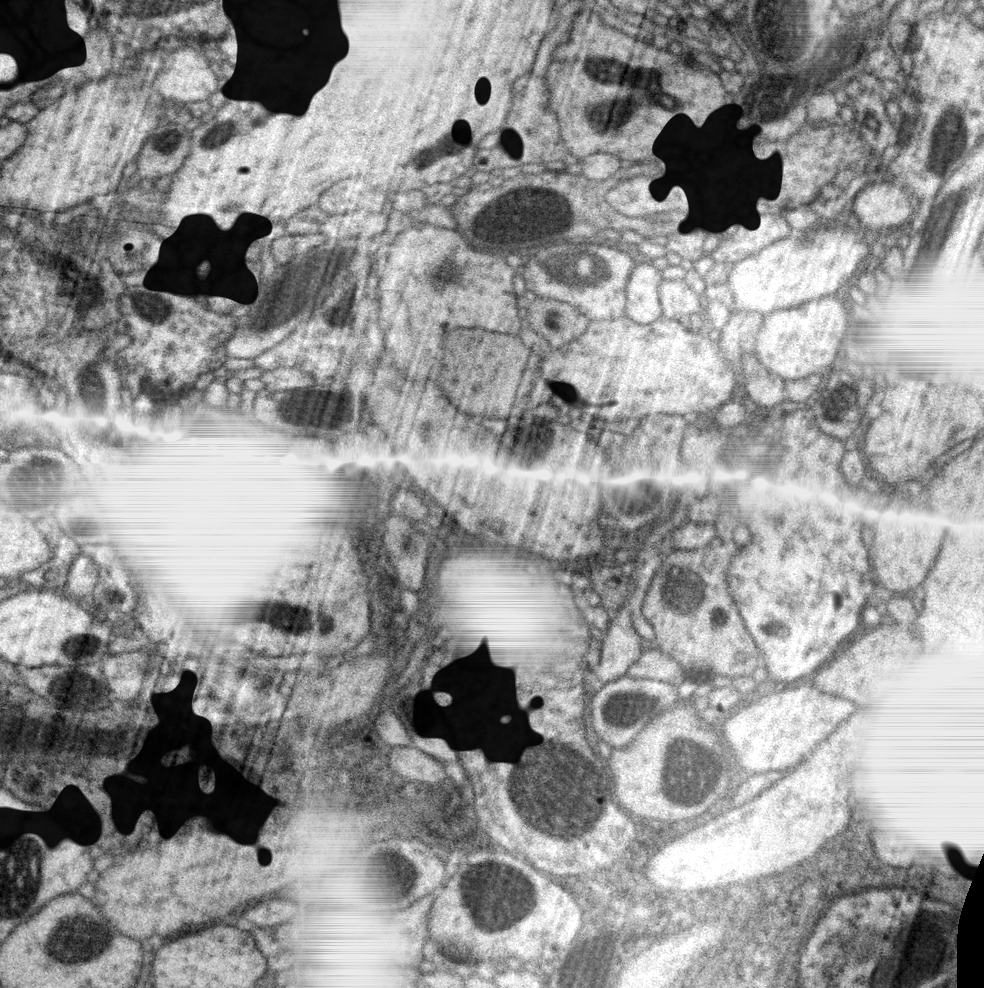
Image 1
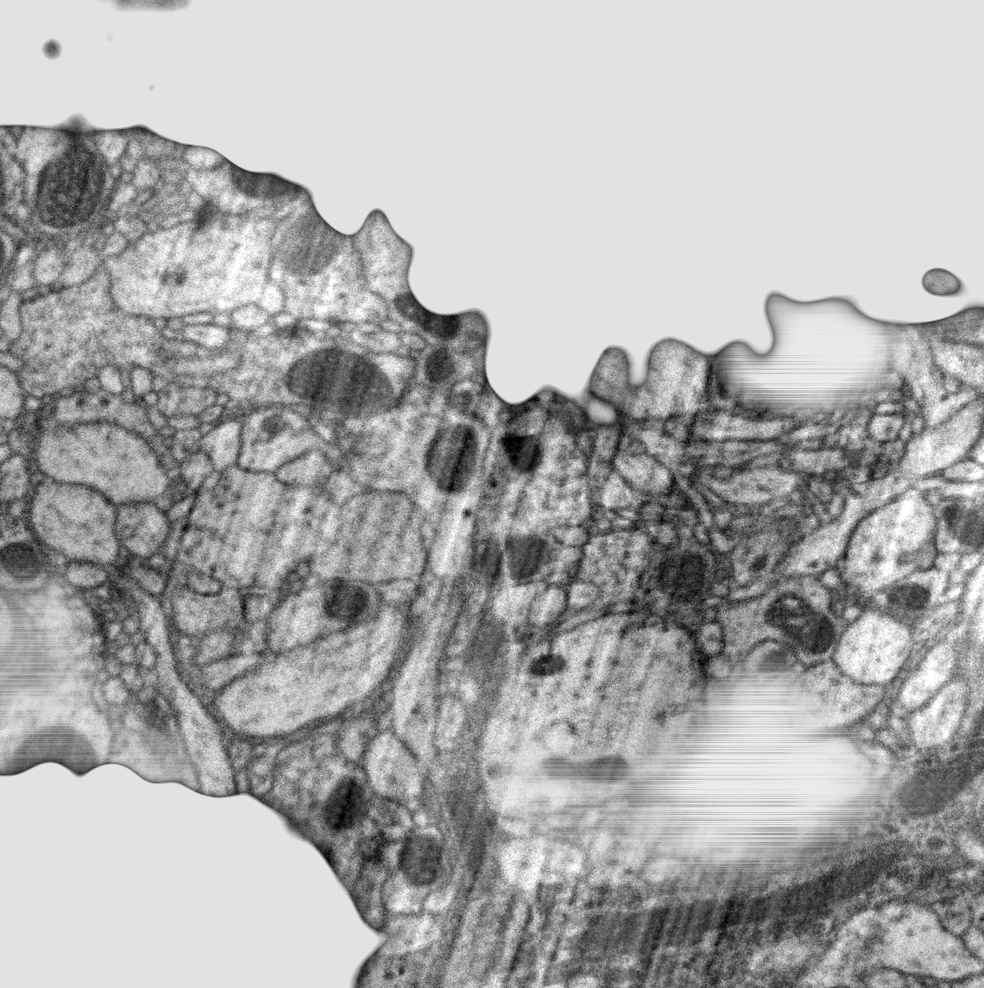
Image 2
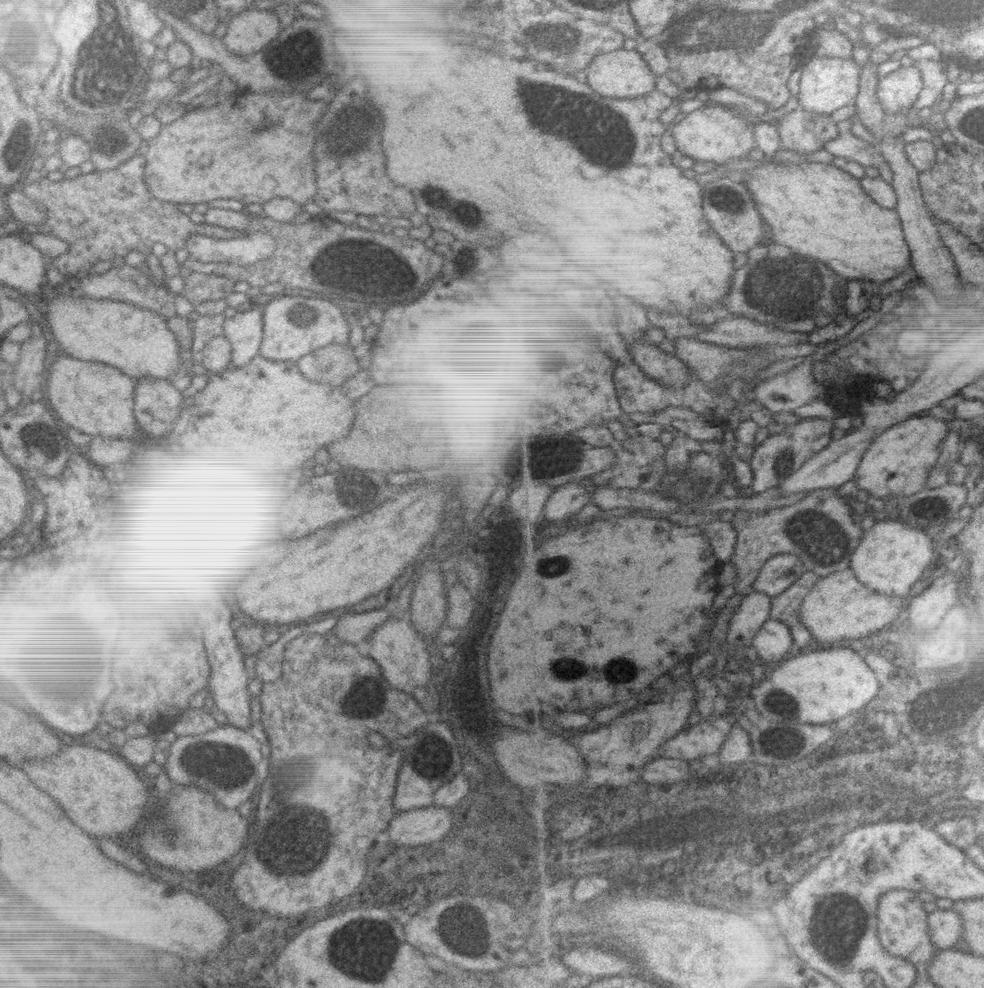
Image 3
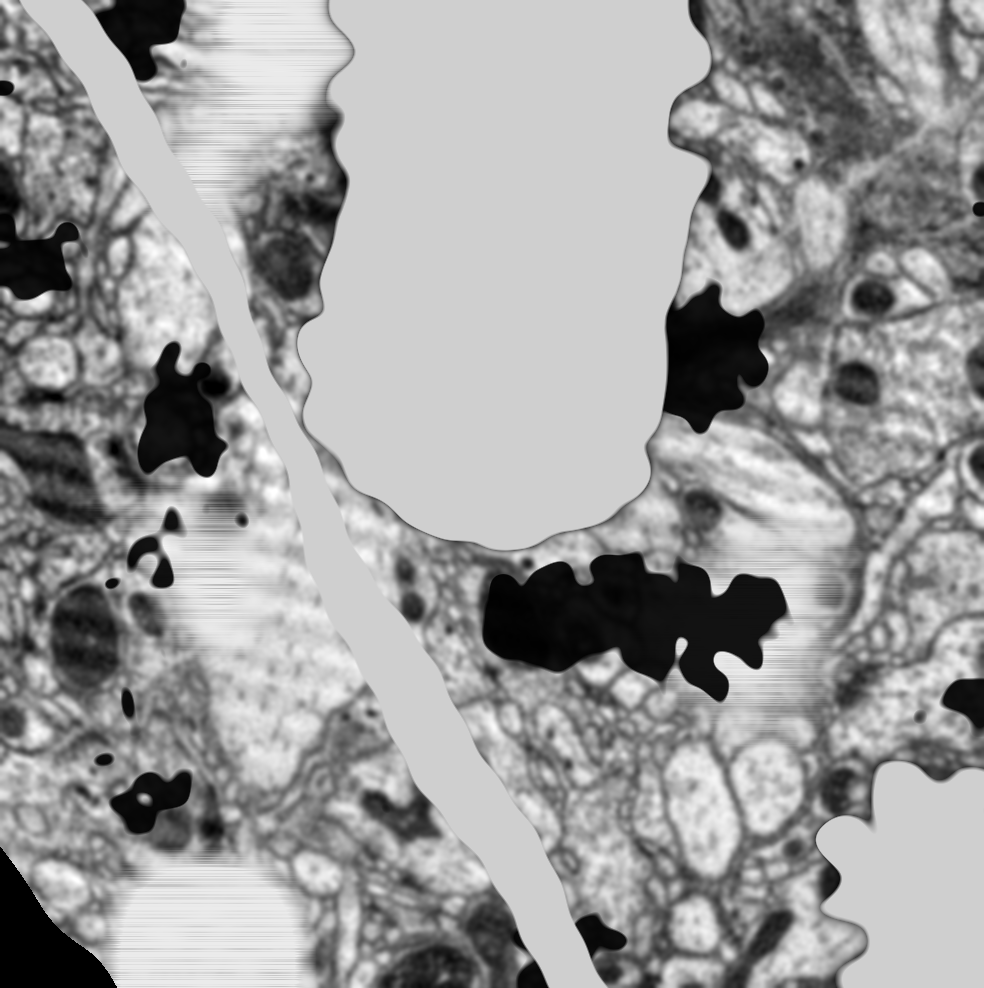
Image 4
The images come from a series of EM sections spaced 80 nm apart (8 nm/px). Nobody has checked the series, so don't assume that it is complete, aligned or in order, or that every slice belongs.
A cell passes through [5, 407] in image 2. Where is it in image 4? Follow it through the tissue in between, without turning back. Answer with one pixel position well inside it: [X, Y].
[695, 924]

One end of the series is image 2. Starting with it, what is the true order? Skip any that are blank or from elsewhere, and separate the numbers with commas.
2, 3, 4, 1

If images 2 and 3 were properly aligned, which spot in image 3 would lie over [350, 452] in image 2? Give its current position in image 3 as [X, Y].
[375, 344]

